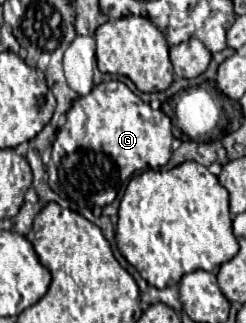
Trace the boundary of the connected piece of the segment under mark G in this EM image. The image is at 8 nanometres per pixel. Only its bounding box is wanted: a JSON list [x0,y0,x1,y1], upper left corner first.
[46,82,172,208]

